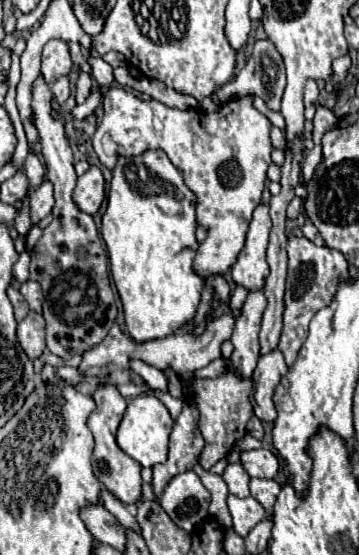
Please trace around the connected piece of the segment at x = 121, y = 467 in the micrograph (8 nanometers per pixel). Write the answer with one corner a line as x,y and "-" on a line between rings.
105,385
105,387
99,387
95,393
93,393
93,399
97,403
97,409
91,413
91,417
87,419
87,425
95,437
95,451
93,451
93,473
95,477
107,487
109,493
113,493
121,503
137,503
141,501
141,465
131,459
115,441
115,433
117,433
117,427
123,419
123,413
127,409
127,401
119,395
119,391
113,387
113,385

